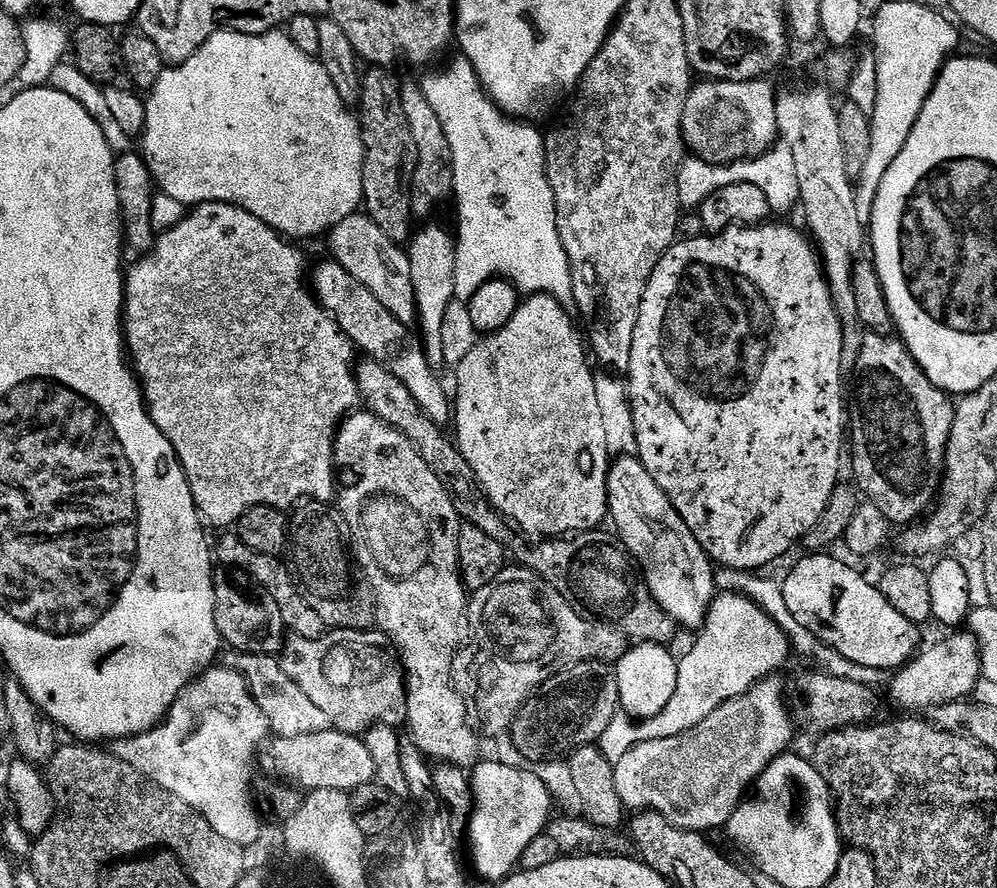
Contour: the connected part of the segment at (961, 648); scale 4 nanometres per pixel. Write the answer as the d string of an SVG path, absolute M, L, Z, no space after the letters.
M967 630L953 632L956 633L938 641L933 648L925 647L893 675L896 677L892 680L892 700L898 707L908 711L905 713L920 714L940 704L971 697L976 683L981 683L980 643Z

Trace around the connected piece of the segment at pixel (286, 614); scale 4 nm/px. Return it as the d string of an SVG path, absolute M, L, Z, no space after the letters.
M235 534L222 537L217 544L215 541L214 556L219 563L221 560L228 568L237 568L240 572L249 572L272 595L269 596L271 603L278 606L278 610L284 619L285 629L289 633L301 636L302 638L318 638L324 635L326 625L322 617L320 617L319 607L313 606L304 599L304 593L297 588L296 581L293 580L287 563L283 559L256 553L249 546L246 546L245 542L240 541Z

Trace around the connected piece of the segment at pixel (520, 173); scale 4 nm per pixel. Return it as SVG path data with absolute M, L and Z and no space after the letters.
M468 61L461 63L462 70L450 68L438 74L432 74L429 78L421 79L420 85L426 100L437 114L438 120L446 133L447 141L450 143L452 152L452 190L453 199L456 200L458 208L458 230L456 229L456 265L454 266L454 290L456 300L467 302L474 298L478 288L497 278L503 278L516 288L520 294L539 294L541 296L553 296L558 301L568 302L572 300L572 263L568 260L566 250L560 241L560 231L556 221L556 199L554 190L548 181L548 173L544 167L544 137L543 131L539 132L539 127L528 122L517 122L515 119L507 117L496 106L477 78L476 71Z

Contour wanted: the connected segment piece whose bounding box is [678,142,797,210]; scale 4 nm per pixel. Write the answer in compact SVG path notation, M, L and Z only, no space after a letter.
M780 142L773 147L772 151L765 152L755 160L740 160L736 164L717 166L705 160L685 159L678 170L678 198L681 209L699 209L700 203L706 198L710 198L710 194L714 194L716 188L730 186L734 182L750 182L750 186L758 186L758 190L766 193L769 200L773 202L779 201L778 198L783 192L788 196L795 197L797 191L794 154L790 154L786 145Z

